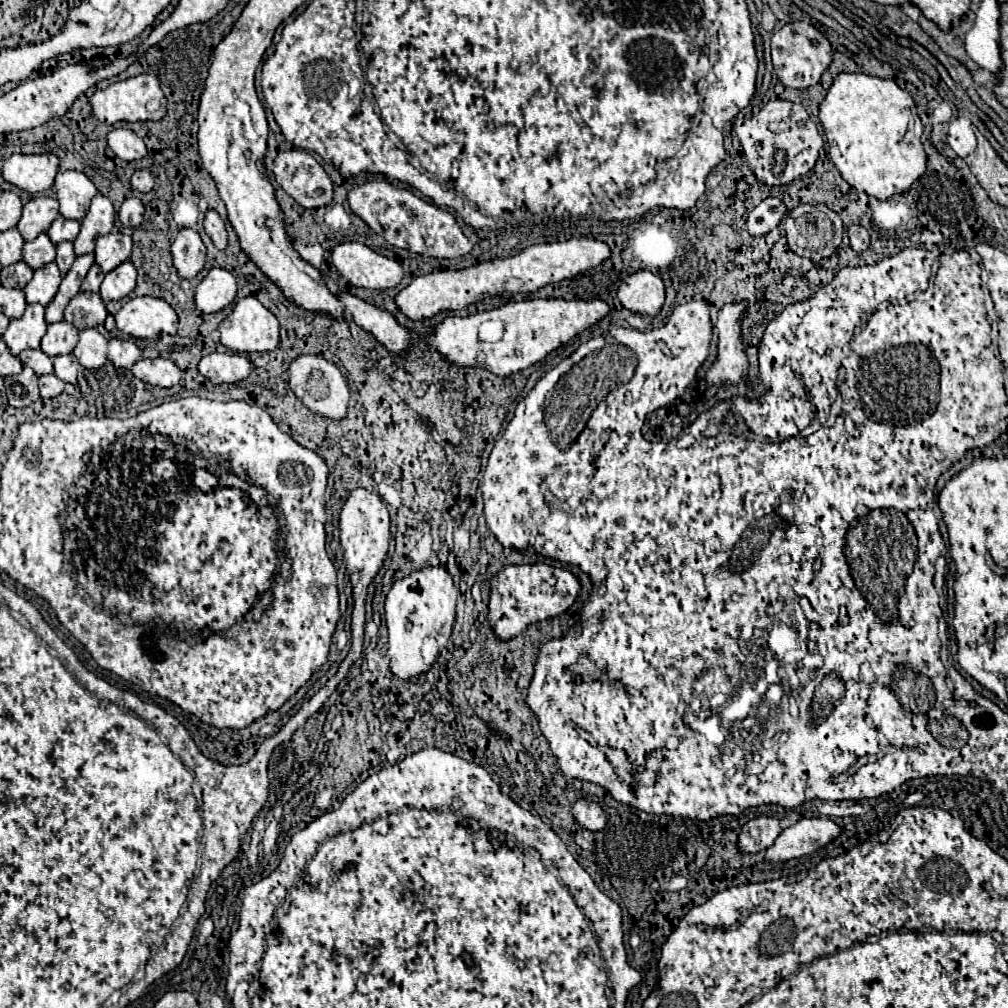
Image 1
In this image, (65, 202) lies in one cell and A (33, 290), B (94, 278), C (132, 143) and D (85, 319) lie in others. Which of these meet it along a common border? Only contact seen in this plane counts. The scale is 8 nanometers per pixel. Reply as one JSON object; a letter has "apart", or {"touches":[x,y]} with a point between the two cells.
{"A":"apart","B":"apart","C":"apart","D":"apart"}

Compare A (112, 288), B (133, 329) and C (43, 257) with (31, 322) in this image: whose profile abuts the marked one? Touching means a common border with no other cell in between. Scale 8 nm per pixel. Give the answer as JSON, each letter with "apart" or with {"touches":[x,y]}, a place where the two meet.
{"A":"apart","B":"apart","C":"apart"}

